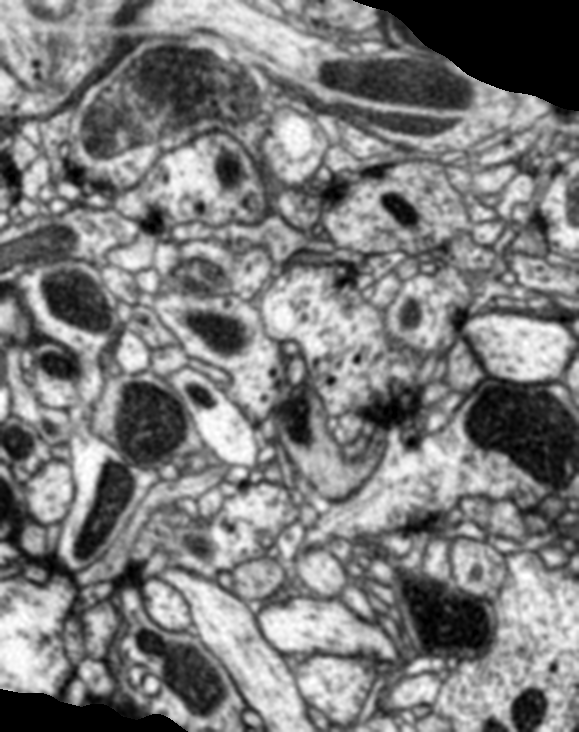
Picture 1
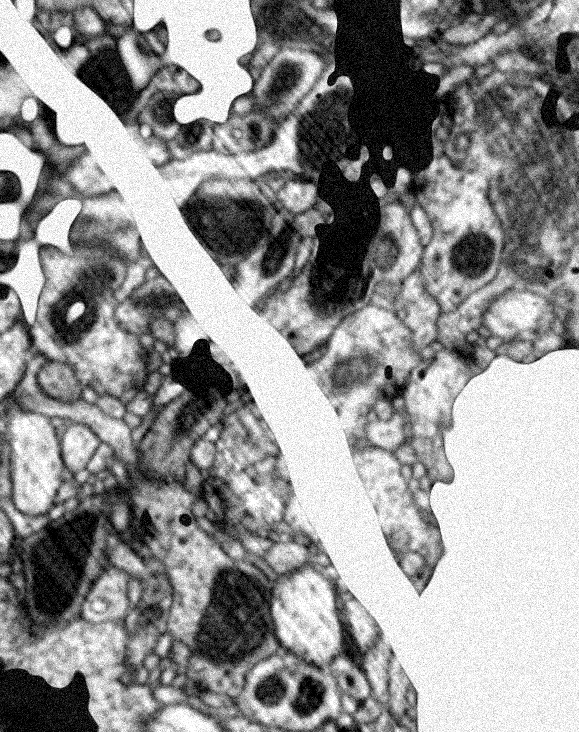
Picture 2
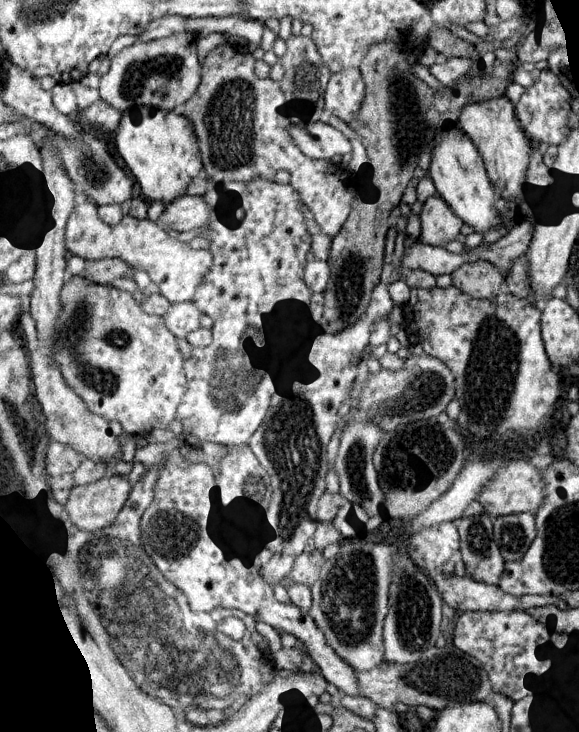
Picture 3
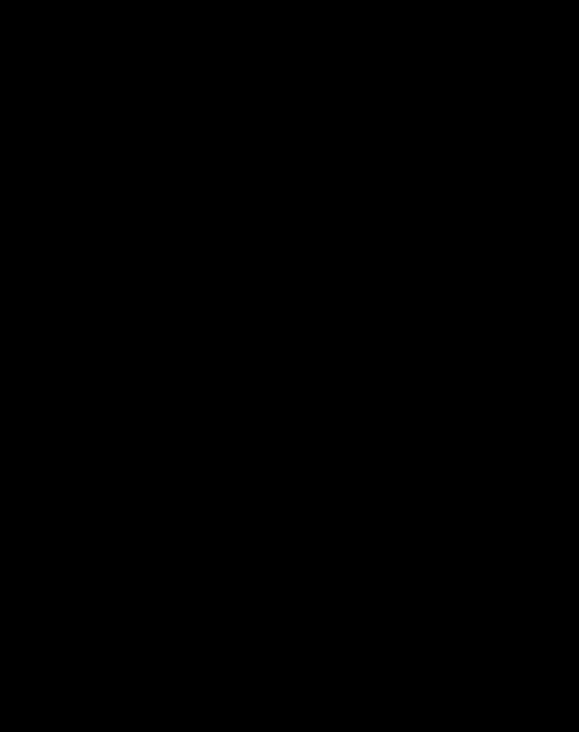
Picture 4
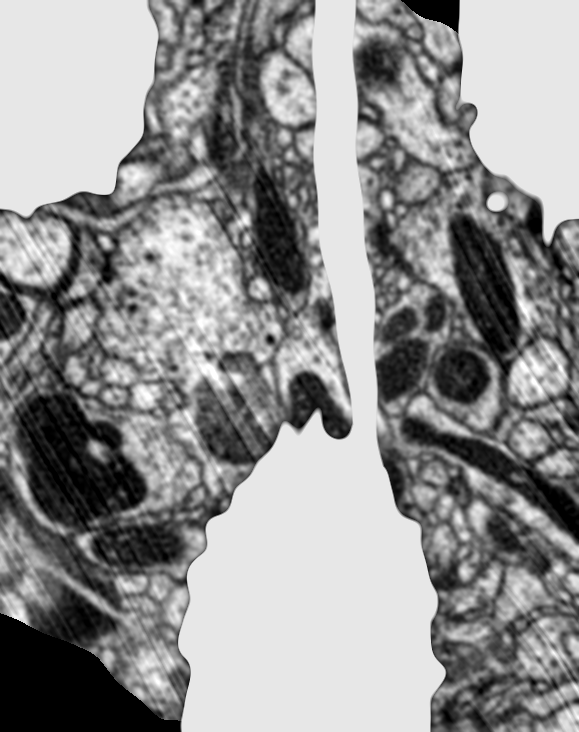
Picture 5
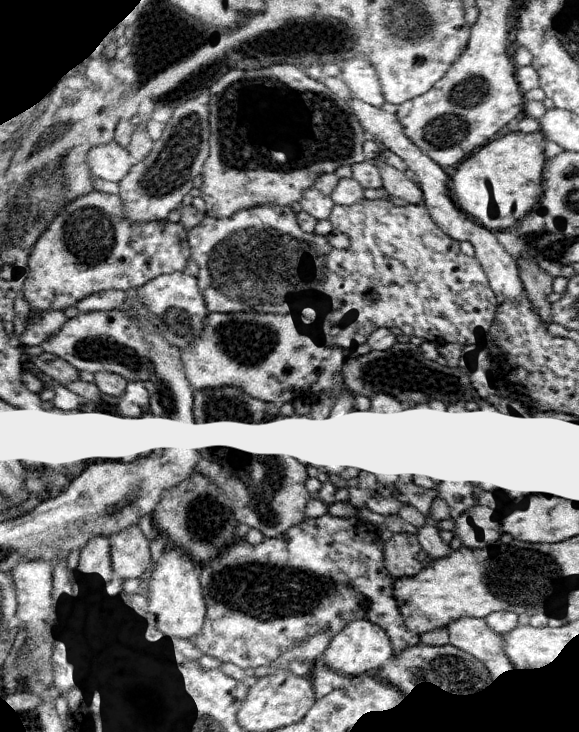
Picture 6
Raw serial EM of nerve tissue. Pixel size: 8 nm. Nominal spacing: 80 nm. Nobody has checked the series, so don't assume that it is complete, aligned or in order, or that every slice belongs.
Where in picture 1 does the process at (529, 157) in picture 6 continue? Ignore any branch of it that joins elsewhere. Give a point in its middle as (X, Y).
(517, 347)

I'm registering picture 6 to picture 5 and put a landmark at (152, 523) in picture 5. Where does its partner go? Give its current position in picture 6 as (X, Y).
(198, 164)

